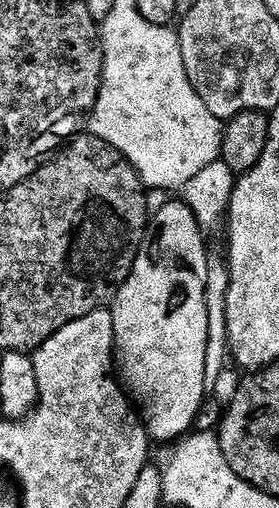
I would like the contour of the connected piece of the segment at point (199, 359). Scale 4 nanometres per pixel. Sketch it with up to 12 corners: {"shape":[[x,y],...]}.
{"shape":[[154,210],[110,306],[115,368],[152,442],[209,393],[207,246]]}

